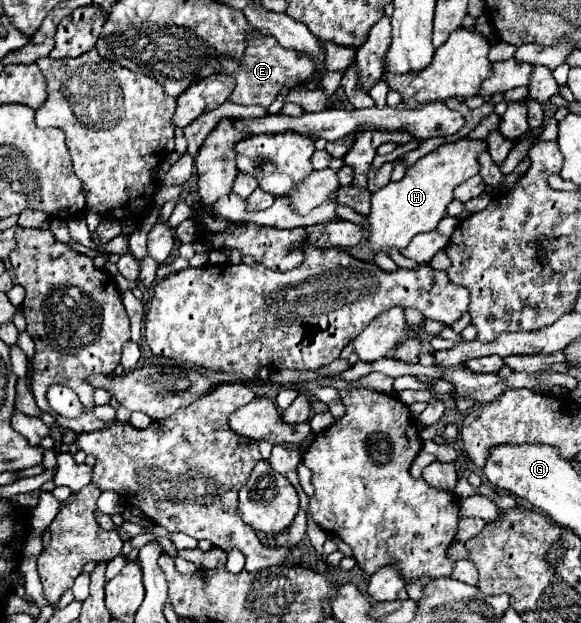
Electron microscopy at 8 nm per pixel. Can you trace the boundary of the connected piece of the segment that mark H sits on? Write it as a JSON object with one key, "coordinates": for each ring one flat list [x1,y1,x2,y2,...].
{"coordinates":[[464,138,444,144,428,156,420,158,414,166,410,166,400,182,390,182,388,186,372,194,372,212,368,216,370,228,366,238,368,248,372,252,386,252,392,246,404,250,416,234,432,232,438,226,438,222,446,216,446,206,454,198,454,188,466,182,470,176,478,174,478,156,486,150,486,140]]}

